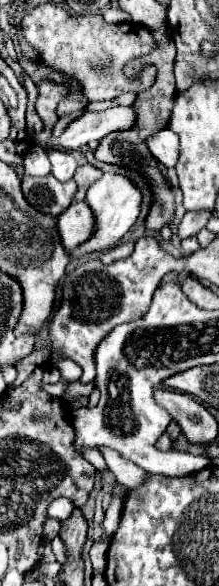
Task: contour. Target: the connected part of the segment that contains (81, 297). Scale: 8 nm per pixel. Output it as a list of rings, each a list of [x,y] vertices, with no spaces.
[[[141,236],[135,242],[135,250],[129,258],[113,264],[101,264],[99,260],[87,260],[79,264],[63,282],[63,300],[49,320],[49,336],[53,352],[71,358],[83,368],[81,382],[95,380],[95,350],[101,340],[115,328],[141,318],[151,306],[151,296],[161,278],[177,268],[177,258],[167,254],[153,236]]]

